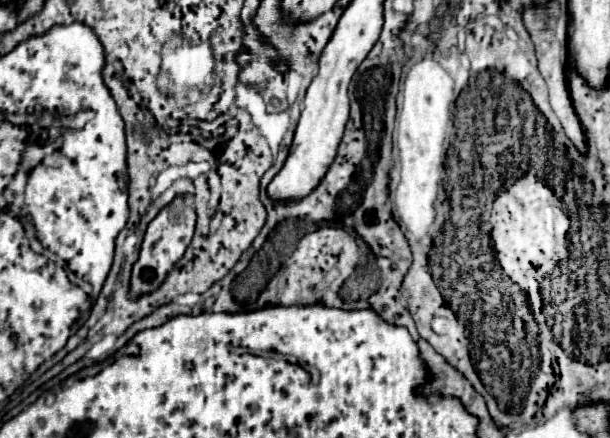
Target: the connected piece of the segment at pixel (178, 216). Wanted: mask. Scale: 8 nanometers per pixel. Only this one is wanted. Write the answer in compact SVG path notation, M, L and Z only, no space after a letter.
M177 196L147 226L141 254L139 254L139 260L135 262L133 274L131 274L131 296L137 298L137 296L153 292L155 288L161 286L167 272L175 266L175 262L183 256L185 248L191 244L193 232L195 232L195 210L185 208L185 200L181 196Z

